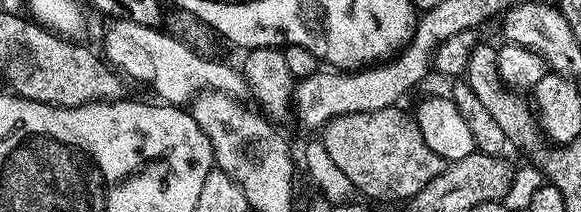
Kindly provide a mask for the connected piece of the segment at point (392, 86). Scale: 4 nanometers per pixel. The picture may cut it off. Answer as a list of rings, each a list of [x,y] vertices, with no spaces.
[[[410,43],[391,61],[358,71],[355,74],[357,76],[326,70],[327,72],[313,74],[300,83],[298,81],[293,92],[295,114],[305,125],[318,129],[333,117],[359,111],[377,111],[396,105],[399,98],[424,76],[427,68],[429,70],[432,53],[413,50],[415,48]]]

